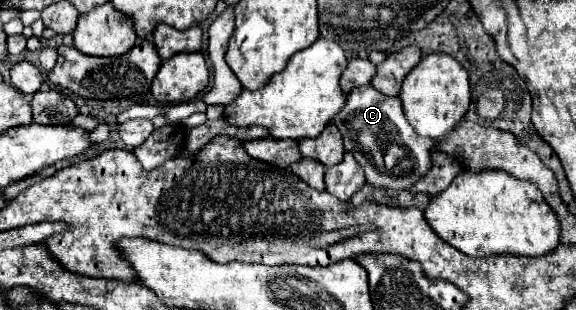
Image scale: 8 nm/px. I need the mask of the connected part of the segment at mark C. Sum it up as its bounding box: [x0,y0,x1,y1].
[334,86,436,190]

